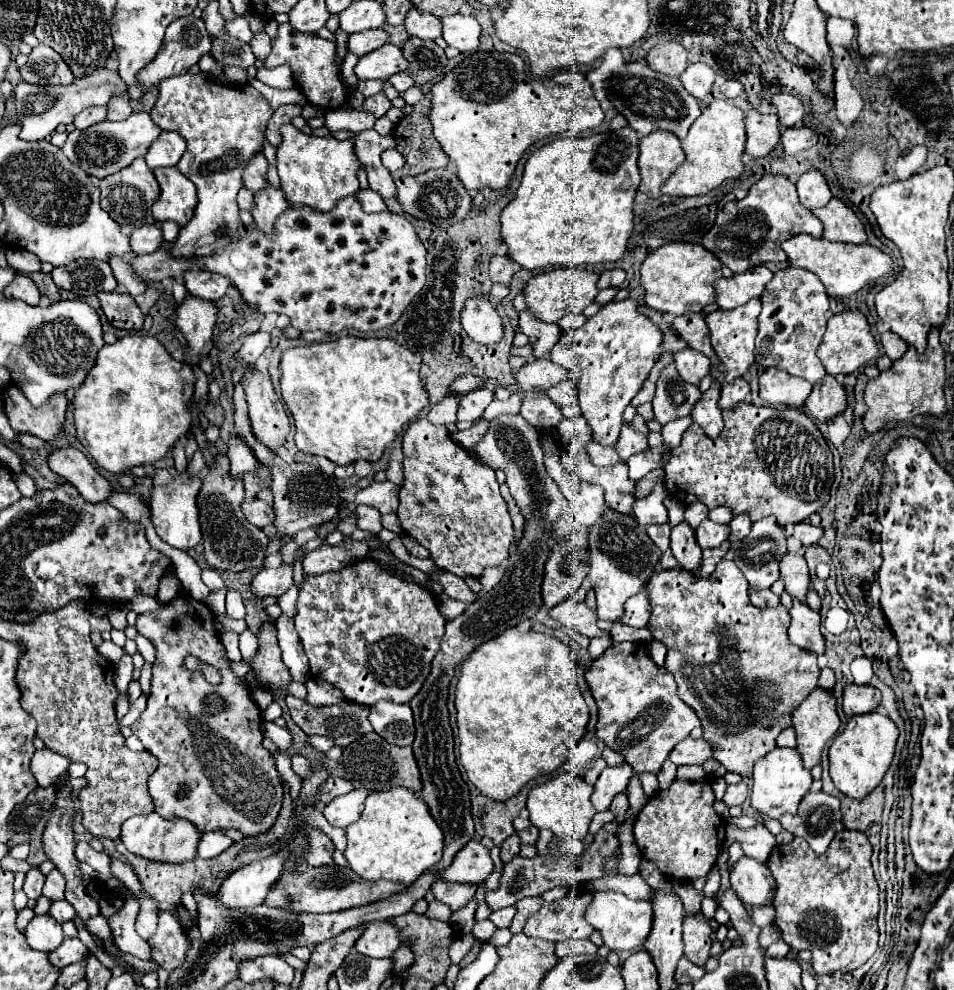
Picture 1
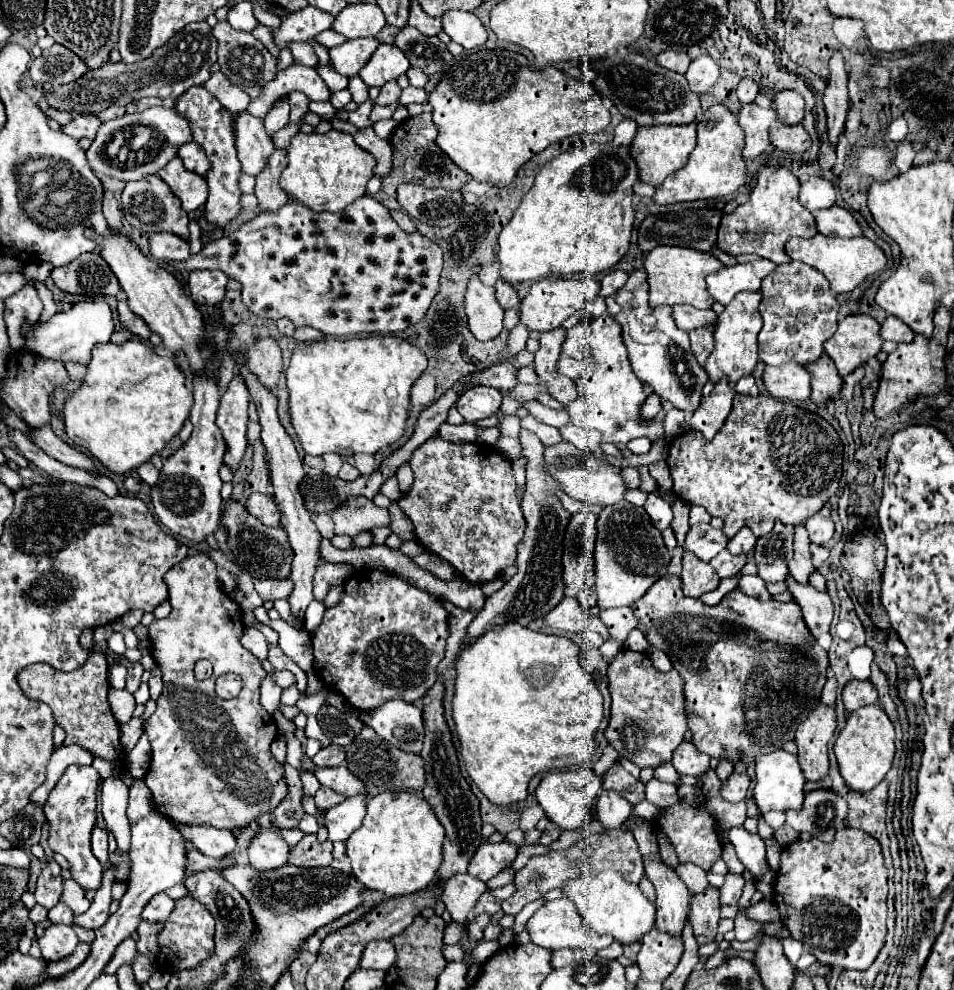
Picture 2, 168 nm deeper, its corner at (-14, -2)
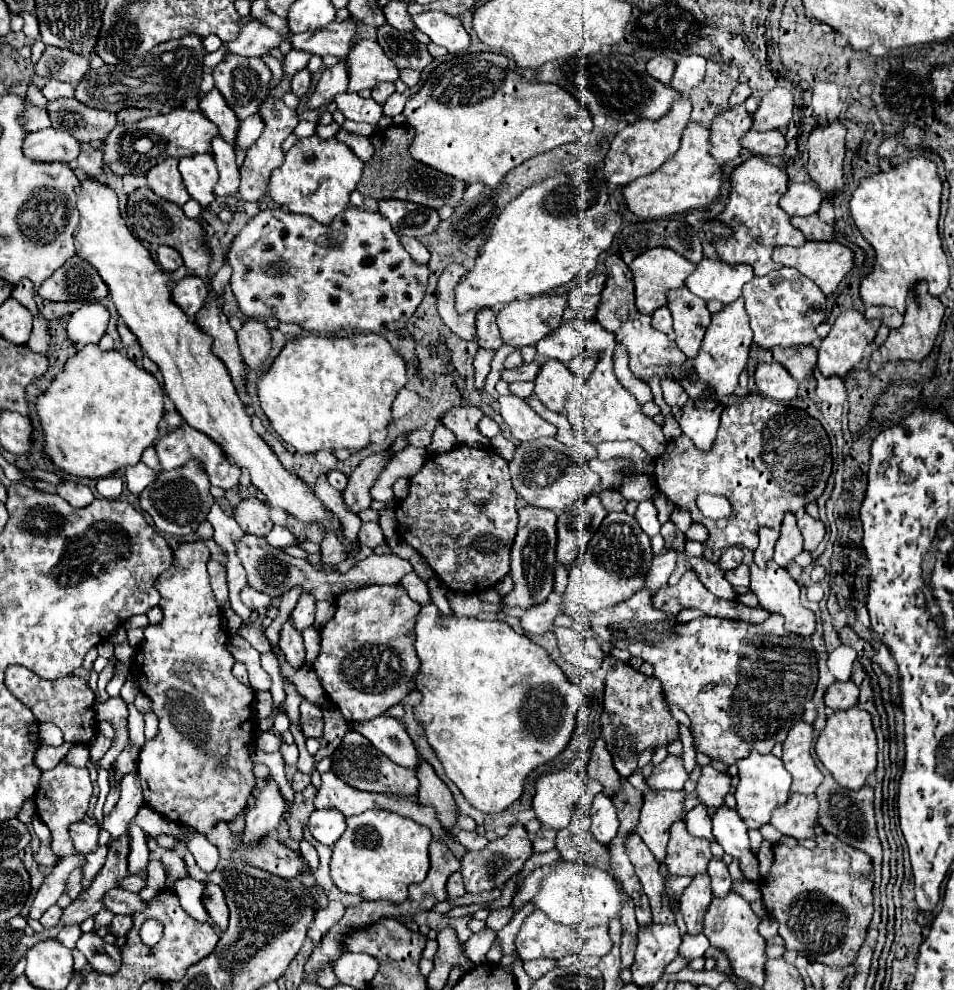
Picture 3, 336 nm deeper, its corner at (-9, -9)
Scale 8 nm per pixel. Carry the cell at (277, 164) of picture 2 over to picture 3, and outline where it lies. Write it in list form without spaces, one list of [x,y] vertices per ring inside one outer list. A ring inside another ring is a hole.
[[[267,99],[261,105],[261,115],[265,119],[265,131],[261,133],[261,137],[257,139],[257,143],[253,147],[249,147],[245,163],[241,165],[241,183],[239,183],[239,197],[243,201],[261,201],[267,195],[267,187],[269,187],[269,177],[271,173],[281,167],[281,163],[285,163],[285,151],[281,149],[285,137],[289,137],[293,133],[293,129],[299,123],[299,115],[289,109],[285,103],[273,103],[271,99]]]

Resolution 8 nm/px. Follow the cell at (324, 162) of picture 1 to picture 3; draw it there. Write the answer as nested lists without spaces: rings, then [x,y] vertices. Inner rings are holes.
[[[305,137],[299,139],[285,155],[285,163],[273,171],[269,183],[269,195],[275,203],[287,207],[291,213],[309,215],[319,223],[329,225],[343,209],[349,207],[349,195],[355,191],[361,173],[363,161],[349,151],[349,147],[335,137]]]

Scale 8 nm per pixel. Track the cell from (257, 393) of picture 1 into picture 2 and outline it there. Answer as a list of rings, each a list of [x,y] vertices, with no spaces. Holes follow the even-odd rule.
[[[270,336],[256,338],[248,350],[248,366],[262,380],[262,384],[266,384],[266,388],[276,388],[282,368],[282,354],[278,342]]]

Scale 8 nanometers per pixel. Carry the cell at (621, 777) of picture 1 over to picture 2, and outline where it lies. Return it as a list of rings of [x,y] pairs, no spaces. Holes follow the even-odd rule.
[[[614,790],[600,792],[596,804],[596,816],[604,830],[620,828],[628,820],[630,812],[632,812],[632,804],[622,796],[618,796]]]

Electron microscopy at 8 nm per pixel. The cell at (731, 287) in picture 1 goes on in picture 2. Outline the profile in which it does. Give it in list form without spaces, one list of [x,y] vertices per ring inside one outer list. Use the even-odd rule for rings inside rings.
[[[770,260],[742,262],[730,268],[720,268],[716,272],[710,272],[706,276],[706,286],[708,292],[714,296],[714,300],[726,306],[742,290],[758,292],[762,278],[774,272],[774,268],[776,264]]]

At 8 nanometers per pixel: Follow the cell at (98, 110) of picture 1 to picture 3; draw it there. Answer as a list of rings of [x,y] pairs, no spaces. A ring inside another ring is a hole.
[[[53,127],[29,133],[23,145],[27,157],[37,161],[65,161],[75,163],[81,151],[81,143],[73,139],[67,131],[57,131]]]

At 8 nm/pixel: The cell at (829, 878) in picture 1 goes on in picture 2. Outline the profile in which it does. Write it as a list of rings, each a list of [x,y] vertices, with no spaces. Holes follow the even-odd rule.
[[[842,828],[834,842],[812,838],[784,846],[772,900],[792,938],[802,942],[804,950],[816,956],[820,964],[866,970],[876,960],[886,936],[886,880],[888,870],[880,844],[866,832]]]

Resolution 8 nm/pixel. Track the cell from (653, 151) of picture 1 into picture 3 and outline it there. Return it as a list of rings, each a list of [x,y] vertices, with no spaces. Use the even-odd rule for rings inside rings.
[[[683,97],[681,101],[677,101],[671,107],[671,111],[663,119],[659,119],[659,121],[639,119],[637,123],[627,125],[623,131],[619,131],[615,135],[615,139],[611,141],[609,153],[605,157],[605,169],[603,169],[605,181],[617,183],[617,185],[627,185],[633,179],[649,175],[657,167],[661,167],[661,163],[665,163],[667,159],[671,159],[677,153],[677,147],[681,145],[681,131],[687,127],[689,115],[691,115],[691,101],[687,97]]]

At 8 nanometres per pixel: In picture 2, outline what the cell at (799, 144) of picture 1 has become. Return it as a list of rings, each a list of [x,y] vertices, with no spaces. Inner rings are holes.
[[[800,124],[770,128],[770,144],[782,152],[804,152],[810,148],[810,136]]]

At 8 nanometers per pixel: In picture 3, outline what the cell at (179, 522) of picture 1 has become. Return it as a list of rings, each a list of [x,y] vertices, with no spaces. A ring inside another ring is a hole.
[[[189,459],[185,467],[177,467],[177,471],[161,471],[157,479],[143,489],[139,495],[141,507],[151,515],[155,527],[173,537],[187,537],[195,533],[199,523],[207,519],[207,513],[213,505],[213,495],[209,493],[209,475],[201,471],[201,463],[197,459]]]

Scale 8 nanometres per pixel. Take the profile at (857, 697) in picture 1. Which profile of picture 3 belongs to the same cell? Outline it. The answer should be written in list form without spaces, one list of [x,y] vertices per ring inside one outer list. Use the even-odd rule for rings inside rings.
[[[853,681],[833,683],[825,693],[825,705],[833,711],[847,711],[859,703],[859,687]]]

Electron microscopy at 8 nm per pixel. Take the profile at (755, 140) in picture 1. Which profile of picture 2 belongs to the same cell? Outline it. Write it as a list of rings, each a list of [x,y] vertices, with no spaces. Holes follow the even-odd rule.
[[[750,102],[750,104],[742,104],[740,112],[736,114],[736,120],[744,130],[744,142],[746,142],[742,148],[742,156],[746,160],[760,156],[770,146],[768,130],[778,124],[776,112],[772,108],[764,110],[754,102]]]

